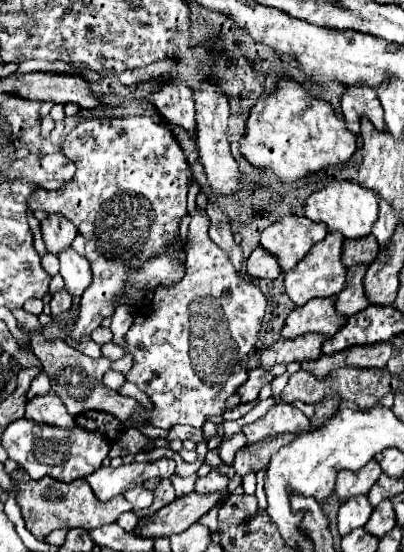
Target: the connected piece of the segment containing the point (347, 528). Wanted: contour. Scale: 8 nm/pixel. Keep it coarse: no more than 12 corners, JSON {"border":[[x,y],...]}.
{"border":[[366,495],[346,499],[338,511],[340,535],[364,527],[372,515]]}

